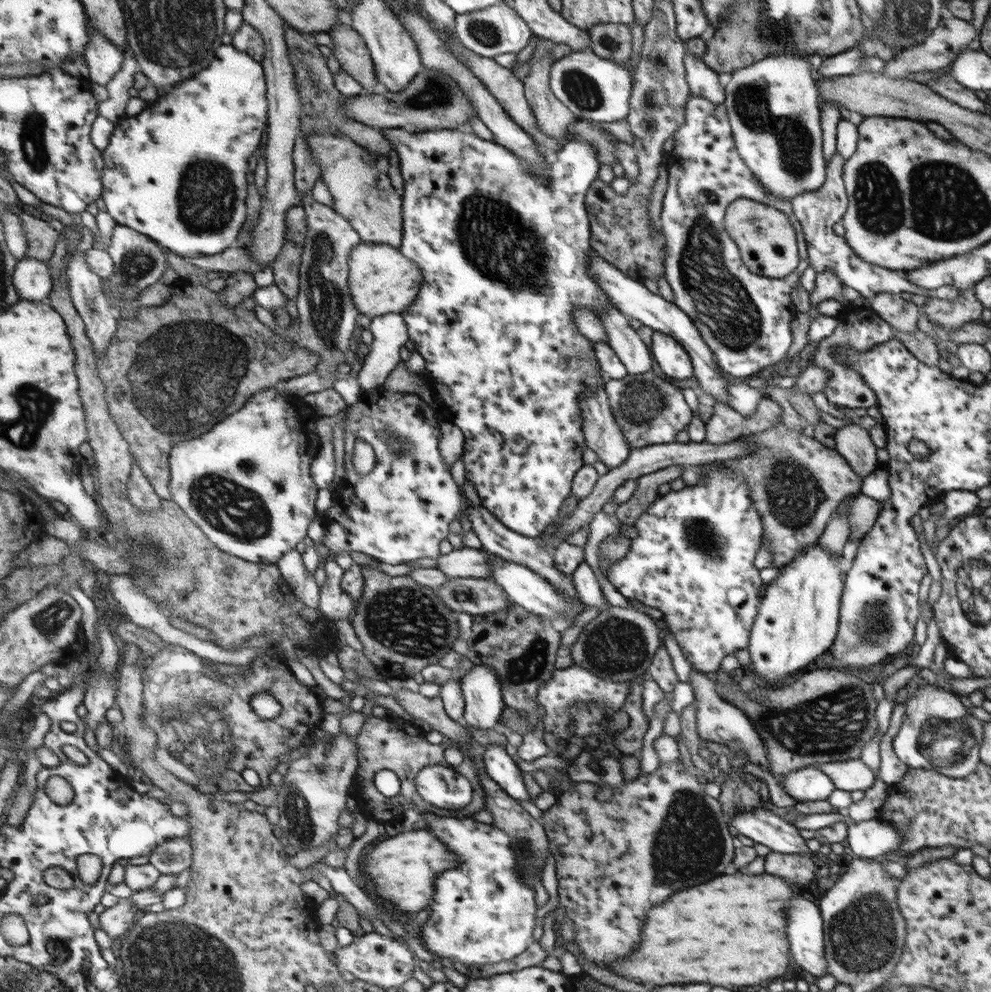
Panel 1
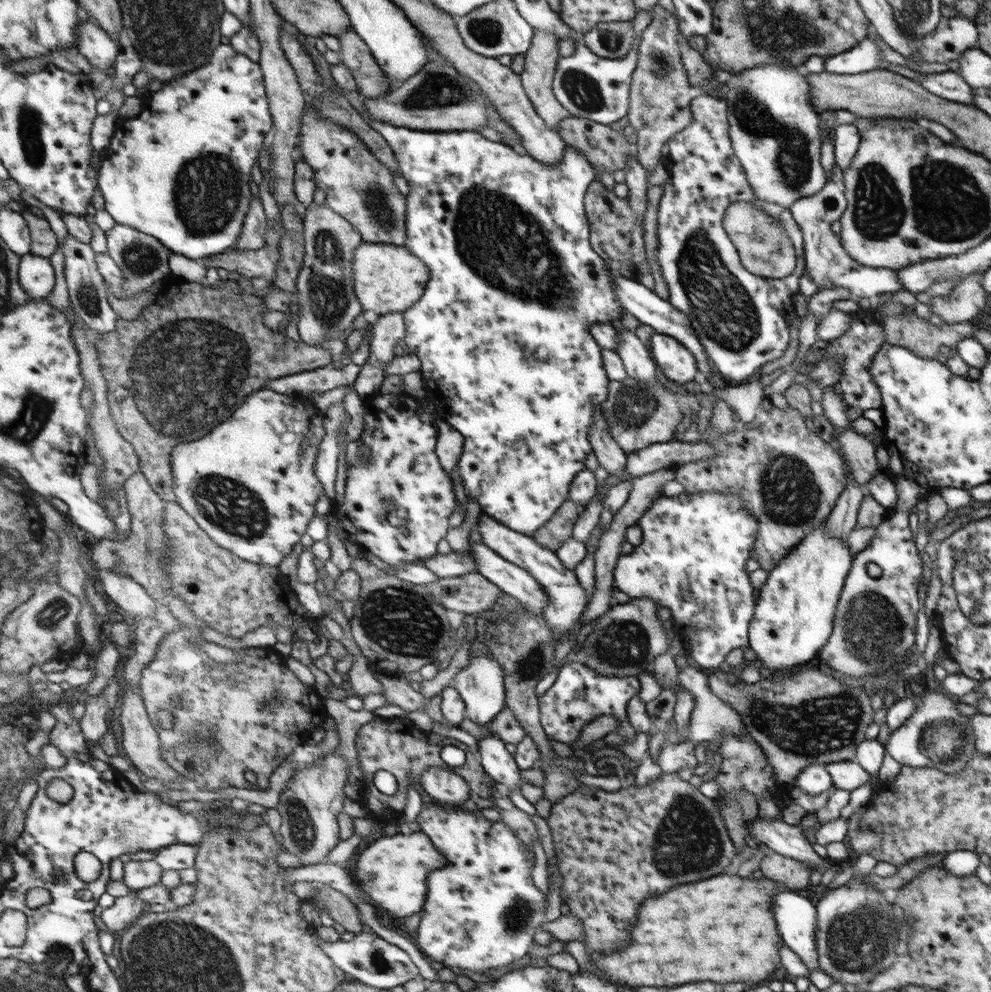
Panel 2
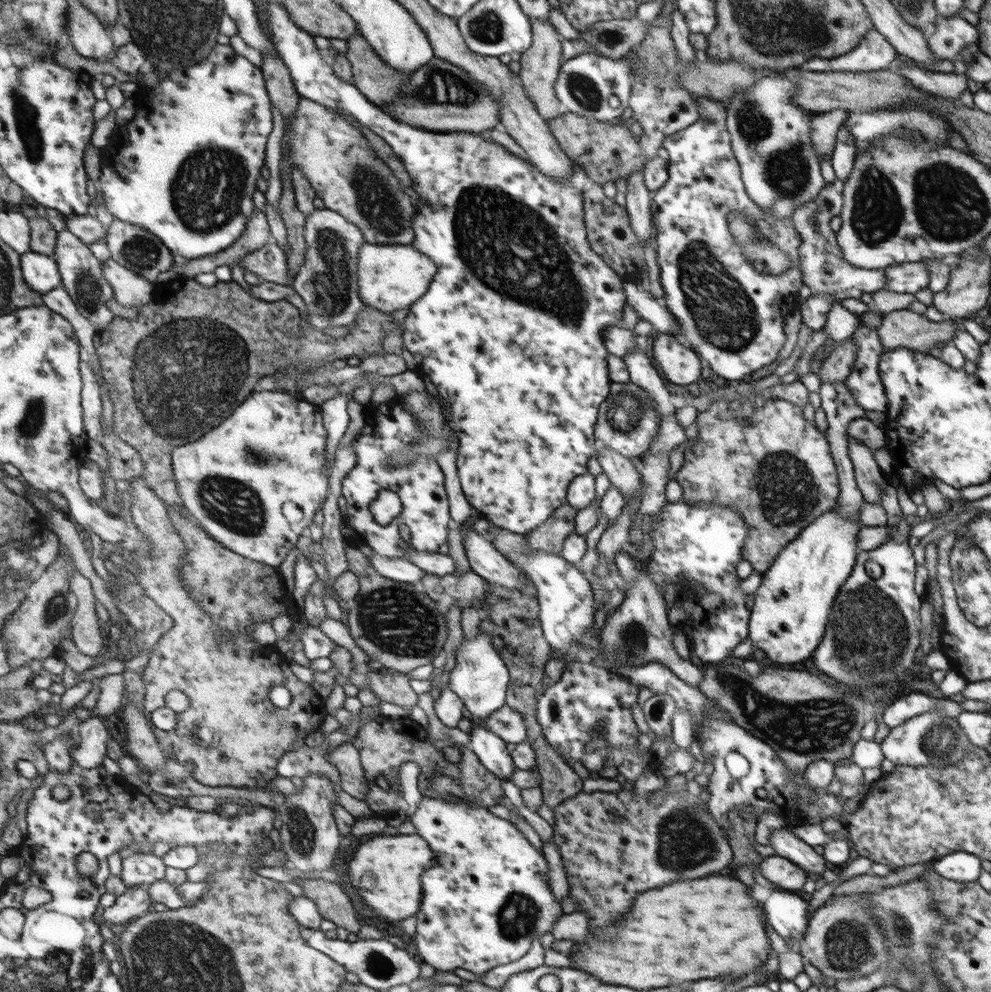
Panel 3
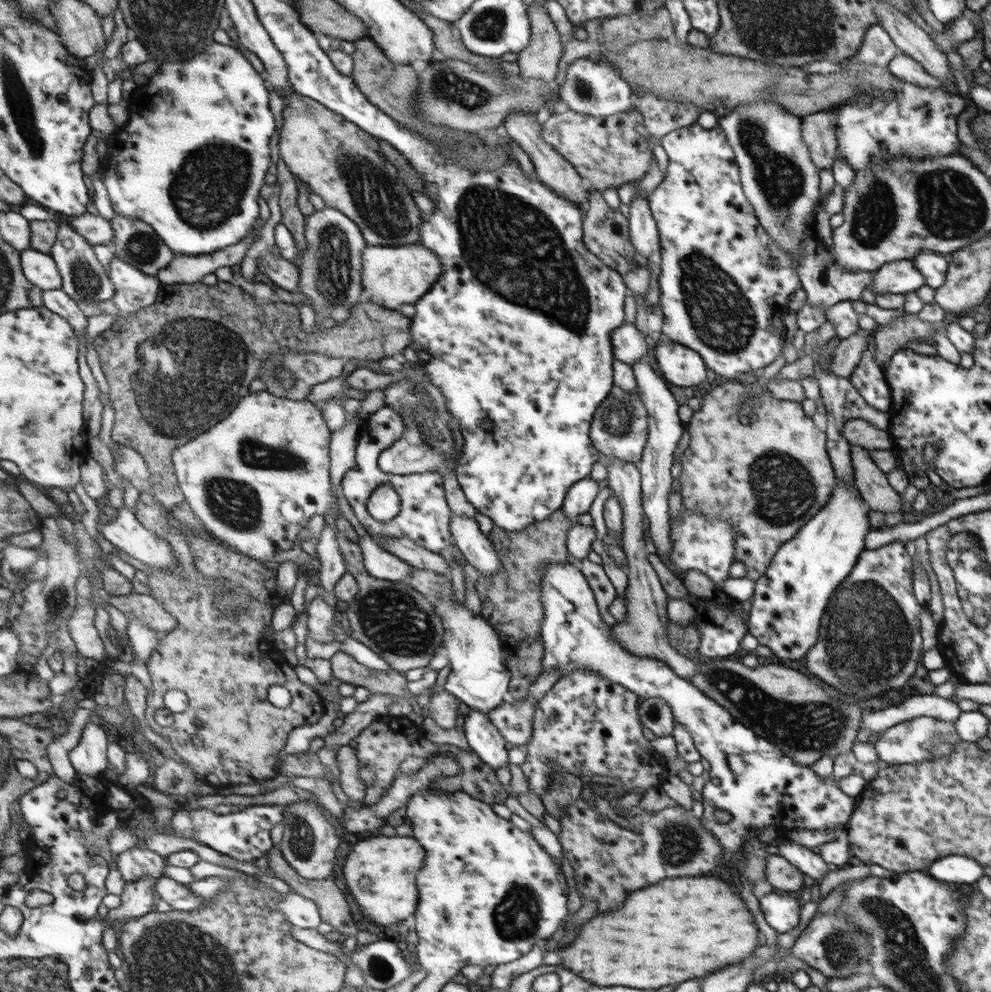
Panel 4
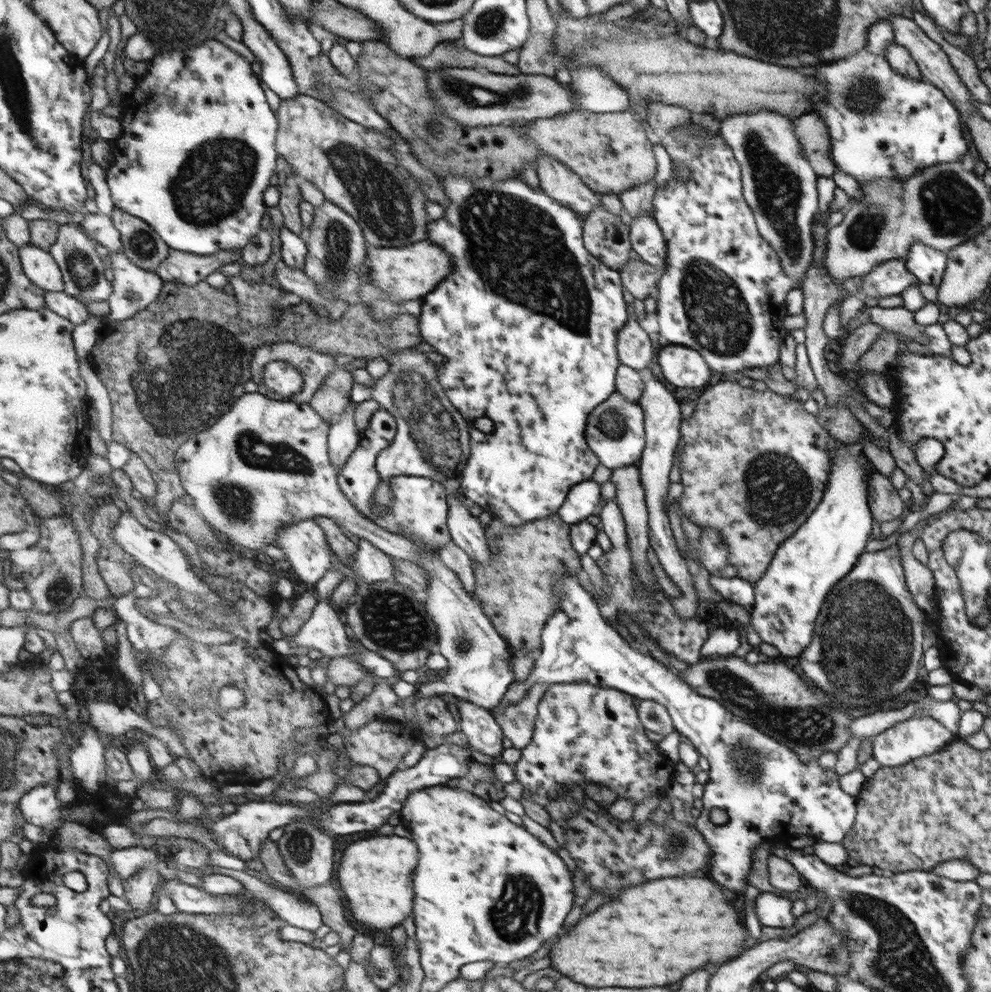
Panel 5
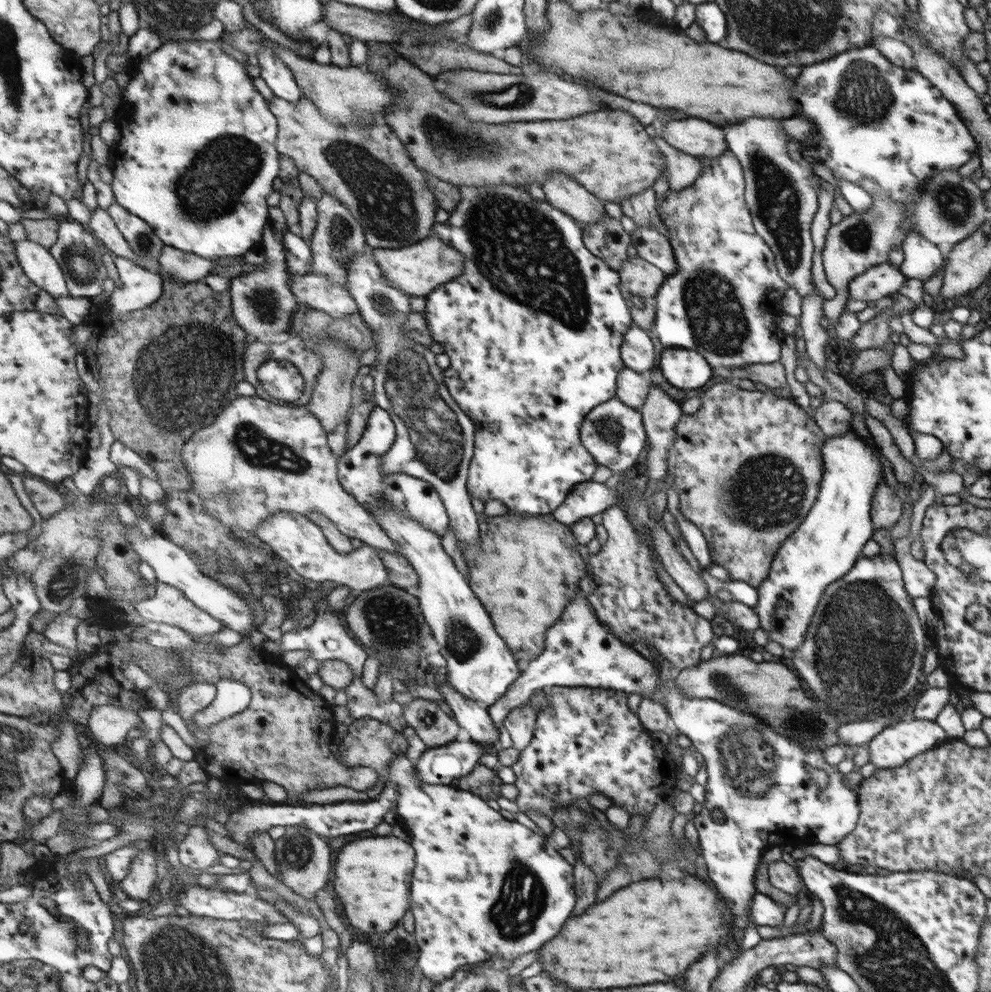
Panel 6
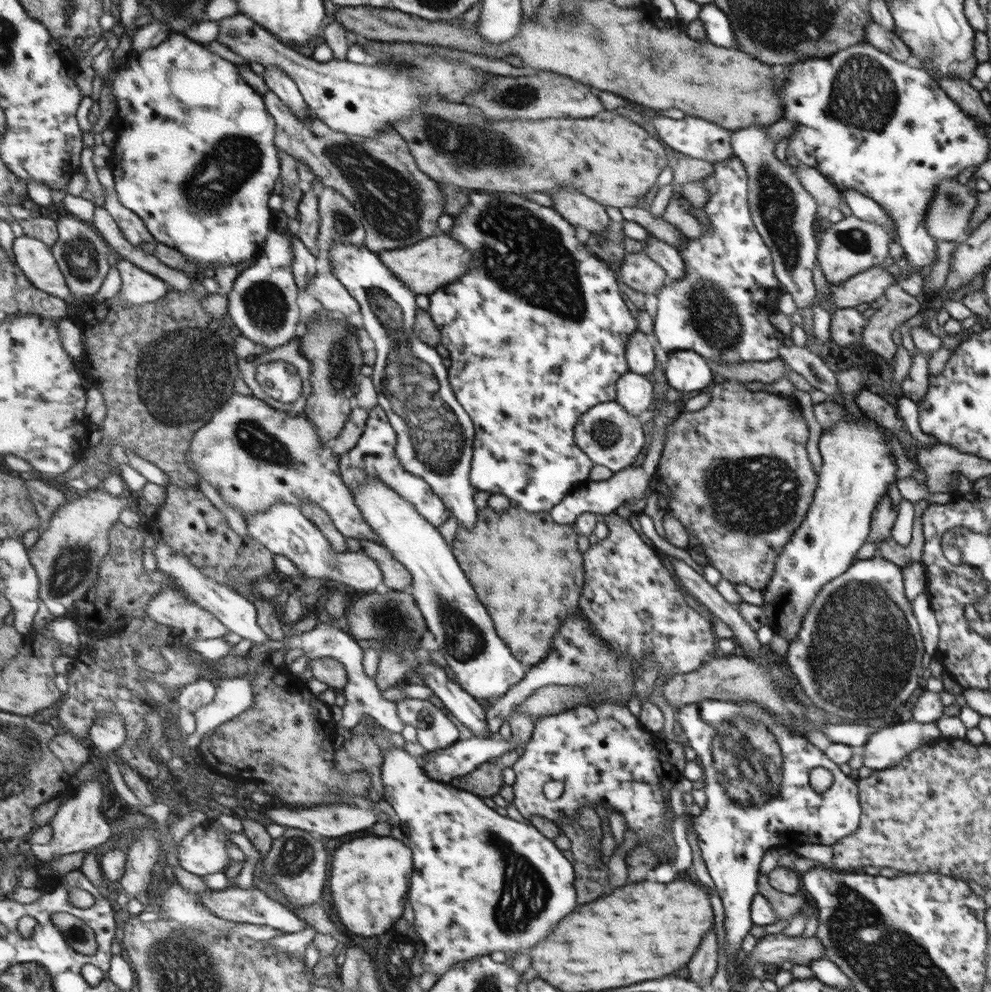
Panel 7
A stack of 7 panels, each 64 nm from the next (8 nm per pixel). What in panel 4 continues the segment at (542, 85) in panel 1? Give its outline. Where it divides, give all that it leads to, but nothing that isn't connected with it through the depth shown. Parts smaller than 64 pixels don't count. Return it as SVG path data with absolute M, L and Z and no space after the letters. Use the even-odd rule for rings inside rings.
M533 4L527 8L531 40L517 58L519 76L555 84L563 53L562 36L548 15L547 8Z

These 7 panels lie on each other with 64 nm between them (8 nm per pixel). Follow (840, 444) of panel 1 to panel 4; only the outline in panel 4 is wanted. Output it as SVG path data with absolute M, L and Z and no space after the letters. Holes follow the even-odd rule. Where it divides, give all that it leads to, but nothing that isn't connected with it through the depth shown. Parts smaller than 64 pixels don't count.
M851 445L850 457L855 483L866 506L884 515L901 510L900 495L888 483L886 473L872 462L869 451L862 446Z

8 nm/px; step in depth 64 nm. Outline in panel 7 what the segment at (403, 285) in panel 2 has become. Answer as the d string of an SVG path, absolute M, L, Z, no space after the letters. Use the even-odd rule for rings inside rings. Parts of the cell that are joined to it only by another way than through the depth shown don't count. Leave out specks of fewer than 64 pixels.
M439 234L440 236L429 237L425 241L404 249L384 250L376 254L383 260L385 266L414 293L430 295L464 277L473 264L472 252L469 252L463 244L447 234Z

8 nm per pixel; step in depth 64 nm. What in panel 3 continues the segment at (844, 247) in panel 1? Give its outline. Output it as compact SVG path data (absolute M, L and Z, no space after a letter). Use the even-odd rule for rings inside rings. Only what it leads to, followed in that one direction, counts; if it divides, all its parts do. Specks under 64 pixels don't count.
M838 178L832 184L826 184L819 197L812 203L803 204L802 207L799 207L792 218L794 228L801 238L799 262L802 265L799 270L803 276L804 285L812 291L811 296L828 294L828 296L834 296L836 302L844 300L844 298L860 299L864 292L874 294L874 292L885 288L882 269L867 270L851 266L841 256L841 251L837 244L837 235L834 230L830 230L830 228L820 230L822 222L818 222L818 216L816 216L818 212L828 212L830 218L841 213L843 208L843 184L842 180L838 180Z

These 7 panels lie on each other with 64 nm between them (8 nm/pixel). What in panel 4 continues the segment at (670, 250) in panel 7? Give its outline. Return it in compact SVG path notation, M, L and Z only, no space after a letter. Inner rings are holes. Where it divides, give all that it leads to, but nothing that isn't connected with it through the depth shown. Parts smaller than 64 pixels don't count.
M635 199L630 206L629 238L634 249L647 261L660 262L661 245L657 223L654 221L647 200Z

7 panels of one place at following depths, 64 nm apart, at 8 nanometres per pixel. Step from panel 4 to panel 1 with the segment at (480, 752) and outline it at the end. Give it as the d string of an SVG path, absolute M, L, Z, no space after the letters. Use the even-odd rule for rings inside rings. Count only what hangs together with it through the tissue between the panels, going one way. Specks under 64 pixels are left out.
M488 746L482 760L488 776L497 782L508 793L508 796L516 800L532 802L523 772L508 756L505 748Z

